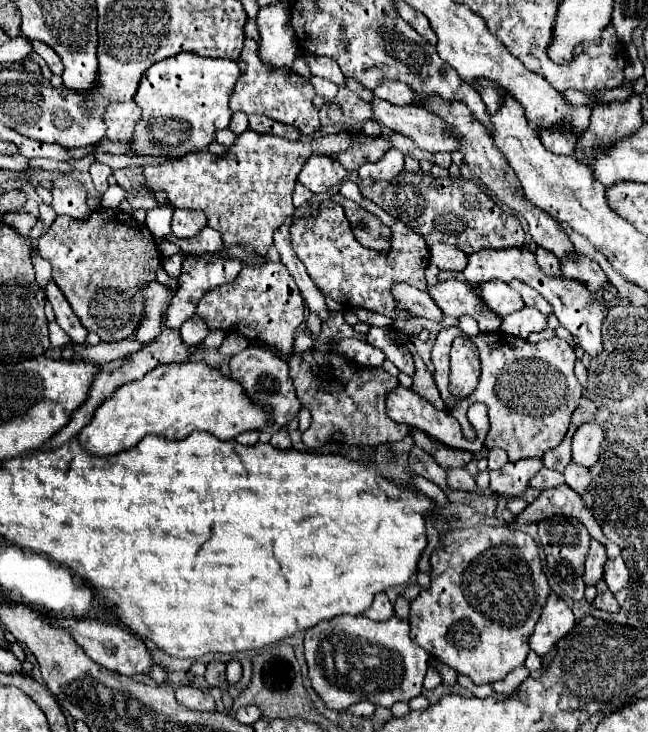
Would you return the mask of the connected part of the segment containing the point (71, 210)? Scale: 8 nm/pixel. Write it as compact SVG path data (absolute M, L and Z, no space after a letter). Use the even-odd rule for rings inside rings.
M63 174L57 176L53 180L51 194L53 194L51 206L57 214L65 214L75 220L85 220L91 214L91 210L85 202L85 198L87 198L85 186L77 180L73 180L71 176L63 176Z

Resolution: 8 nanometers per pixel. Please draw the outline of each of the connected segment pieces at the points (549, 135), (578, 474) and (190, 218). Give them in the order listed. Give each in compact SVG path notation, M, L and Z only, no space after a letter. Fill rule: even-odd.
M543 130L543 132L539 132L539 138L541 138L543 146L553 154L561 154L561 156L573 154L575 136L567 130Z
M573 460L571 464L567 464L565 468L565 484L575 490L577 494L587 494L589 492L589 484L591 484L591 476L589 476L589 470L585 466L577 466Z
M173 210L173 220L171 220L171 230L177 238L191 238L195 236L201 228L207 226L205 212L201 210Z

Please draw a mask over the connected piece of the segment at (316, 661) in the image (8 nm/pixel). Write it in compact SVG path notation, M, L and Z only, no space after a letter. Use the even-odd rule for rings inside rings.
M341 614L337 618L319 622L317 626L305 632L305 658L315 692L327 708L341 712L351 704L363 700L391 708L395 702L409 702L411 698L419 696L423 690L429 654L409 638L409 622L397 618L397 614L393 614L393 618L389 618L387 622L373 622L363 614Z

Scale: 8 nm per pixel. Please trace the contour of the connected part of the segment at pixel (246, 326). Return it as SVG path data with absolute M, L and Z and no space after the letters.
M265 262L265 266L243 268L233 282L211 290L197 306L197 314L205 318L209 330L221 328L225 332L241 332L245 338L261 340L281 354L287 354L293 348L295 330L303 320L303 310L305 304L301 292L283 262Z

